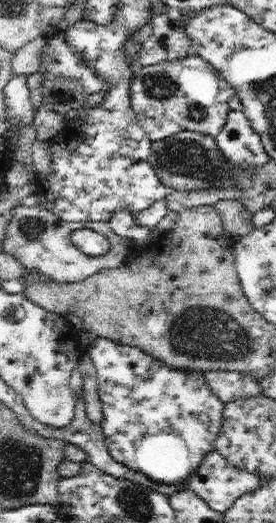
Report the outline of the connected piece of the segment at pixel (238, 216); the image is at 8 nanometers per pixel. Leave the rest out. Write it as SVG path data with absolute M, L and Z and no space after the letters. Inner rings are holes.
M221 198L213 205L219 210L225 233L231 239L236 240L245 236L254 228L253 213L240 200Z

